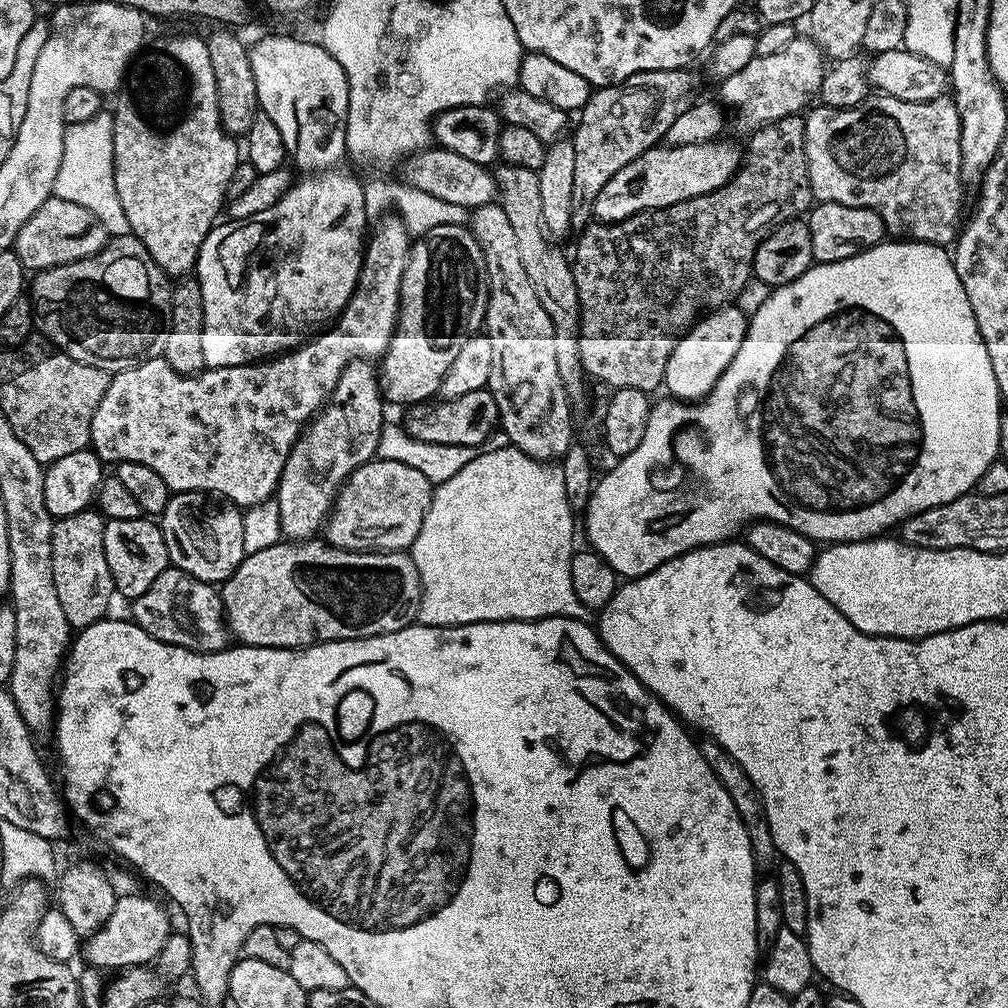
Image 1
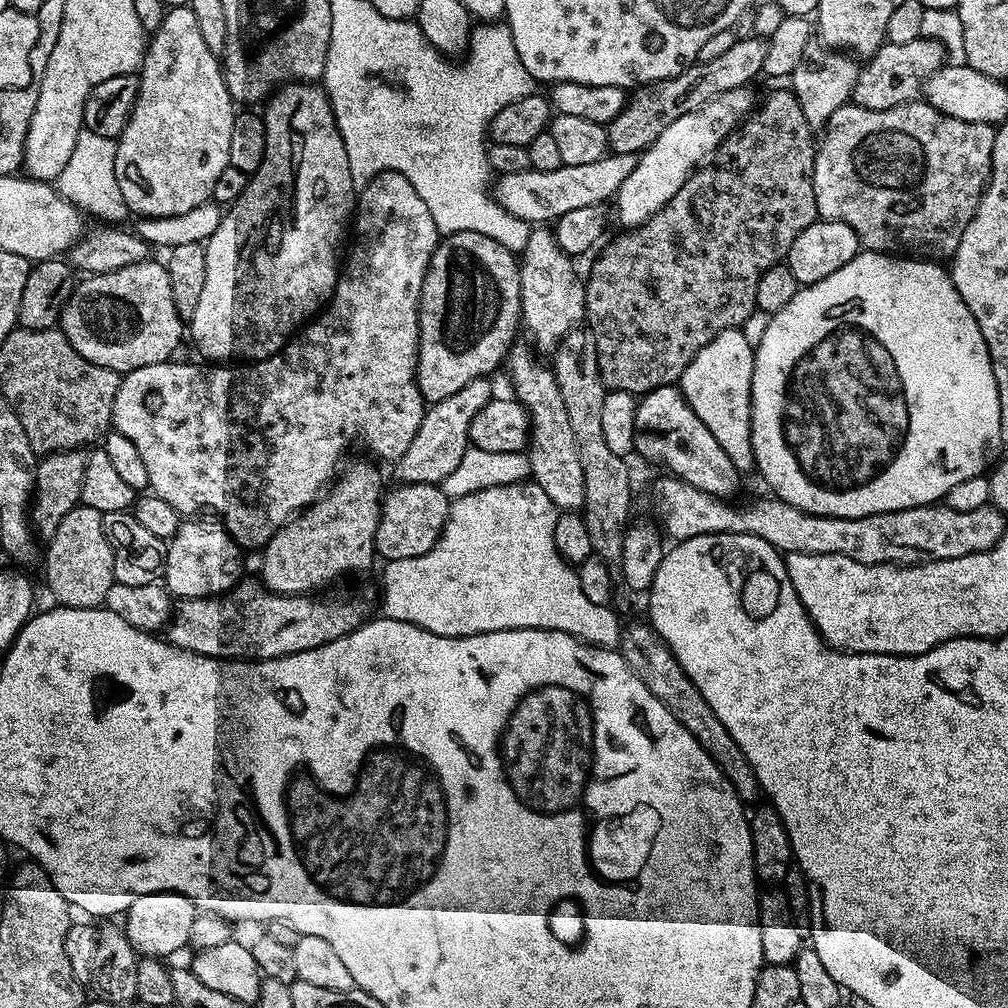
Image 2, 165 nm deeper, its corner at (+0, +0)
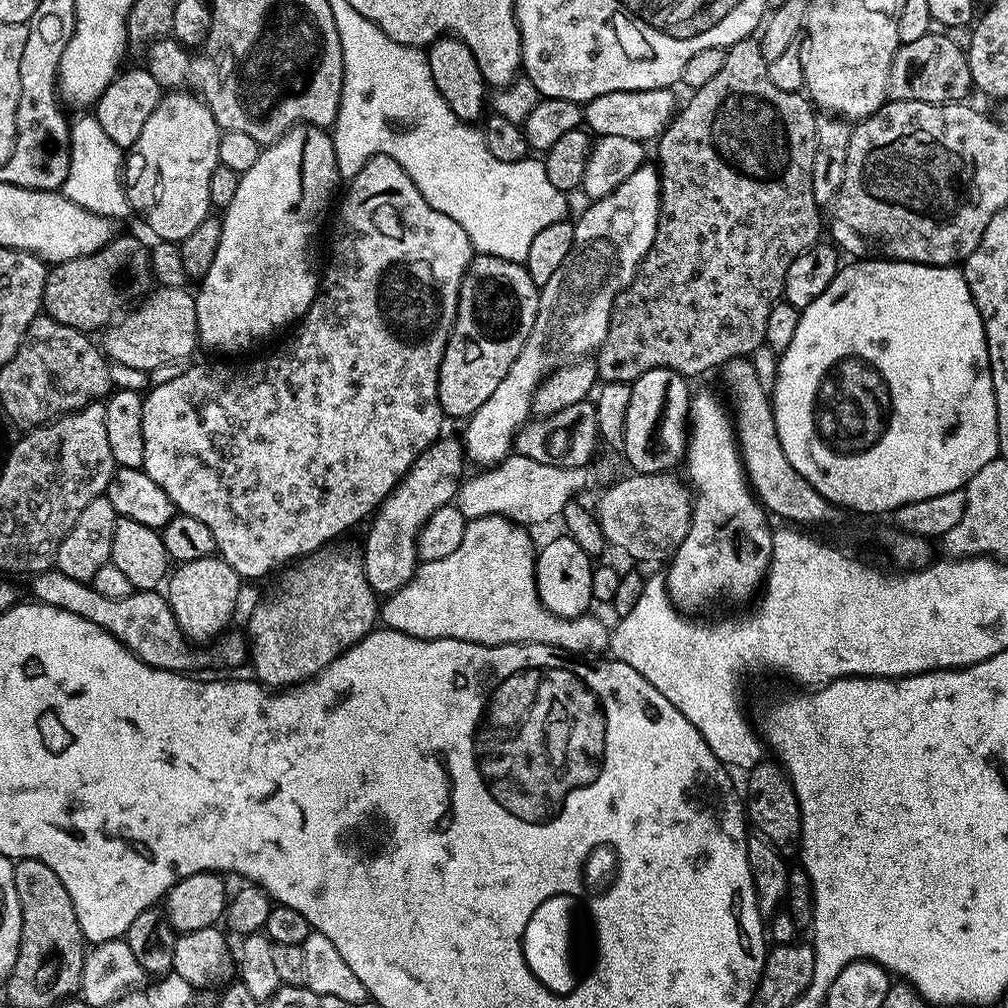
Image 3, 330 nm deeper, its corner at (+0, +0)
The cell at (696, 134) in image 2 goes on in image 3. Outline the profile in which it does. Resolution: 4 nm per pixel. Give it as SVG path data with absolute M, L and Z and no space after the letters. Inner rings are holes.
M651 166L634 170L634 174L630 174L630 178L626 178L626 182L622 182L622 186L614 189L609 196L591 201L587 206L589 208L581 214L580 221L575 221L570 254L566 254L562 266L550 274L550 282L540 288L538 314L534 318L534 330L530 330L530 338L526 338L526 346L522 346L518 358L514 358L514 366L510 366L506 378L498 382L494 394L490 394L490 398L478 406L473 416L467 417L465 424L468 425L462 435L464 451L467 459L480 464L476 466L481 469L501 464L513 451L516 432L533 415L533 400L540 384L558 369L591 357L604 344L614 302L625 288L632 285L632 279L636 277L636 271L656 237L660 217L660 173Z

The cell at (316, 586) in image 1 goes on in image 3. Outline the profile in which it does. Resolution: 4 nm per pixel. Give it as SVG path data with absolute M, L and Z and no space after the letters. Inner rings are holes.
M55 570L35 573L30 583L32 592L36 595L33 597L39 603L70 610L70 614L78 614L78 618L86 618L86 622L102 626L102 630L122 642L122 646L131 650L139 660L155 668L188 674L193 671L191 668L208 668L211 664L217 664L220 668L240 668L249 663L250 645L241 633L239 636L233 630L225 631L211 641L206 648L208 652L193 650L176 625L167 595L159 591L133 590L126 598L102 598L102 594L95 592L91 583L66 578L66 574Z

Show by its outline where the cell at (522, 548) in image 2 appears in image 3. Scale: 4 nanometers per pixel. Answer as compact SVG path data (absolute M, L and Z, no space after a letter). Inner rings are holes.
M483 516L477 520L468 521L466 530L462 534L462 543L458 545L458 550L454 554L449 554L447 558L438 558L434 562L423 562L417 567L416 573L402 586L393 592L379 605L378 616L383 627L393 628L402 634L410 634L419 640L465 640L475 644L541 644L542 646L554 646L562 652L569 654L588 654L584 652L596 652L592 654L604 654L610 648L610 628L604 625L596 616L581 614L578 616L559 616L550 611L540 600L540 595L536 589L536 553L537 549L532 548L532 540L528 537L529 529L523 524L516 524L513 520L507 520L505 516Z

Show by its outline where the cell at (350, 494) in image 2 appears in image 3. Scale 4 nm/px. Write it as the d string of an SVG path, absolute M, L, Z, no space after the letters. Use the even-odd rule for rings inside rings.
M332 550L295 561L283 573L280 592L266 597L248 616L250 668L256 671L259 683L273 690L291 688L317 676L377 627L378 597L366 582L363 563L328 551Z

